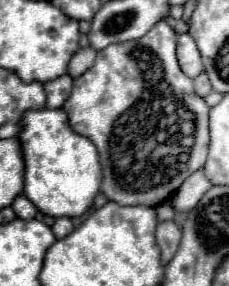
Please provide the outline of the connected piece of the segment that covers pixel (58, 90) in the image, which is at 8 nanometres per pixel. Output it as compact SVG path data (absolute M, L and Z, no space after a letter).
M63 74L63 76L55 78L55 80L45 82L43 84L45 94L47 94L45 106L47 108L61 108L63 102L67 100L67 96L71 94L71 84L73 84L73 80L71 80L69 74Z

